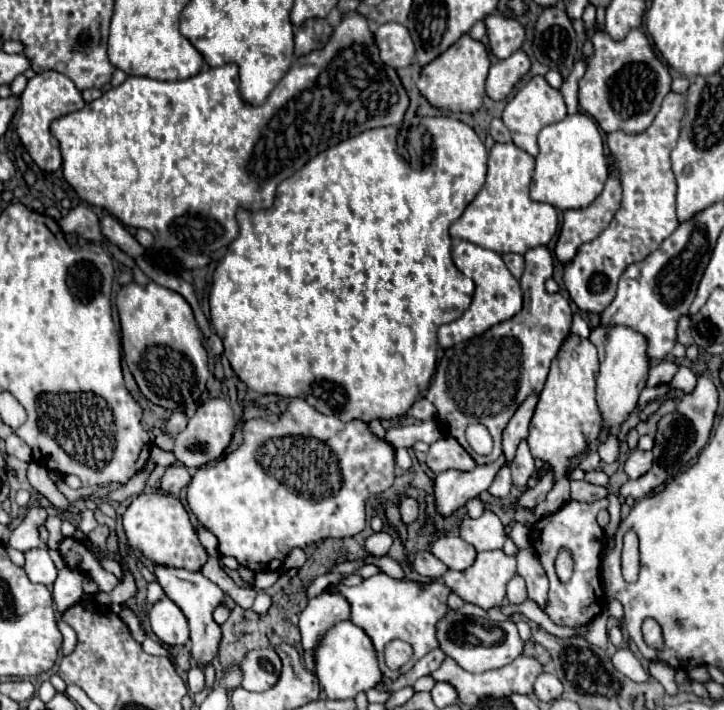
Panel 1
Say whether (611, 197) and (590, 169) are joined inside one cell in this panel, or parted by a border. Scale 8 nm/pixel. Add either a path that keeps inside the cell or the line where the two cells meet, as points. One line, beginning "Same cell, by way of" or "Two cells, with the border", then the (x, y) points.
Two cells, with the border (562, 212), (570, 211), (571, 209), (584, 209), (591, 205), (603, 192), (611, 168)

